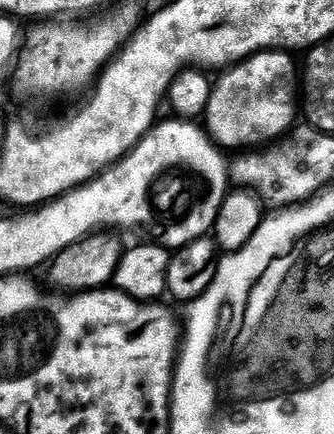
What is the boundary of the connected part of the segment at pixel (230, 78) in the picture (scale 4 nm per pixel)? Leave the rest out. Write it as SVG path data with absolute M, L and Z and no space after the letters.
M271 48L271 56L259 56L257 60L251 60L249 66L230 72L226 69L222 73L222 78L212 83L209 105L204 111L204 117L209 117L207 129L214 142L222 147L240 151L242 148L257 148L257 138L261 138L266 144L277 141L275 132L286 134L293 129L295 119L299 114L299 68L291 68L291 63L295 60L287 60L287 52L284 56L277 56L277 48Z

